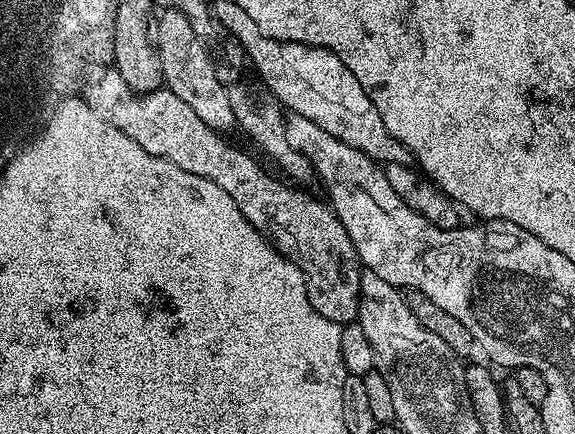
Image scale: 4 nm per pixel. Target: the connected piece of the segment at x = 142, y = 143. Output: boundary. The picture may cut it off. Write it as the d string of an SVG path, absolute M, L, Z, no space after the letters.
M100 67L83 82L82 96L87 108L134 139L142 151L166 159L174 167L190 171L190 175L218 183L238 203L238 211L242 211L244 218L272 242L276 252L289 257L304 272L310 307L314 307L318 317L330 319L341 327L357 320L362 266L354 243L331 204L303 193L300 190L303 188L275 181L244 150L223 141L217 130L202 123L194 110L167 87L153 93L136 93L116 68Z

